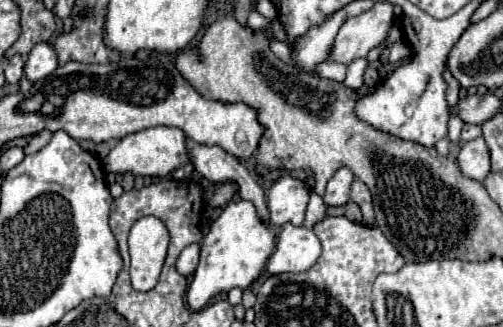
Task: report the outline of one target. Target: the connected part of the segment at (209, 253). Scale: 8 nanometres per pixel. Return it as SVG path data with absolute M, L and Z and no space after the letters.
M249 200L229 202L221 216L211 224L209 234L201 242L201 262L195 270L195 278L187 290L187 300L193 310L201 310L215 294L229 292L231 288L249 288L261 274L271 252L275 250L275 230L263 222L257 208Z

